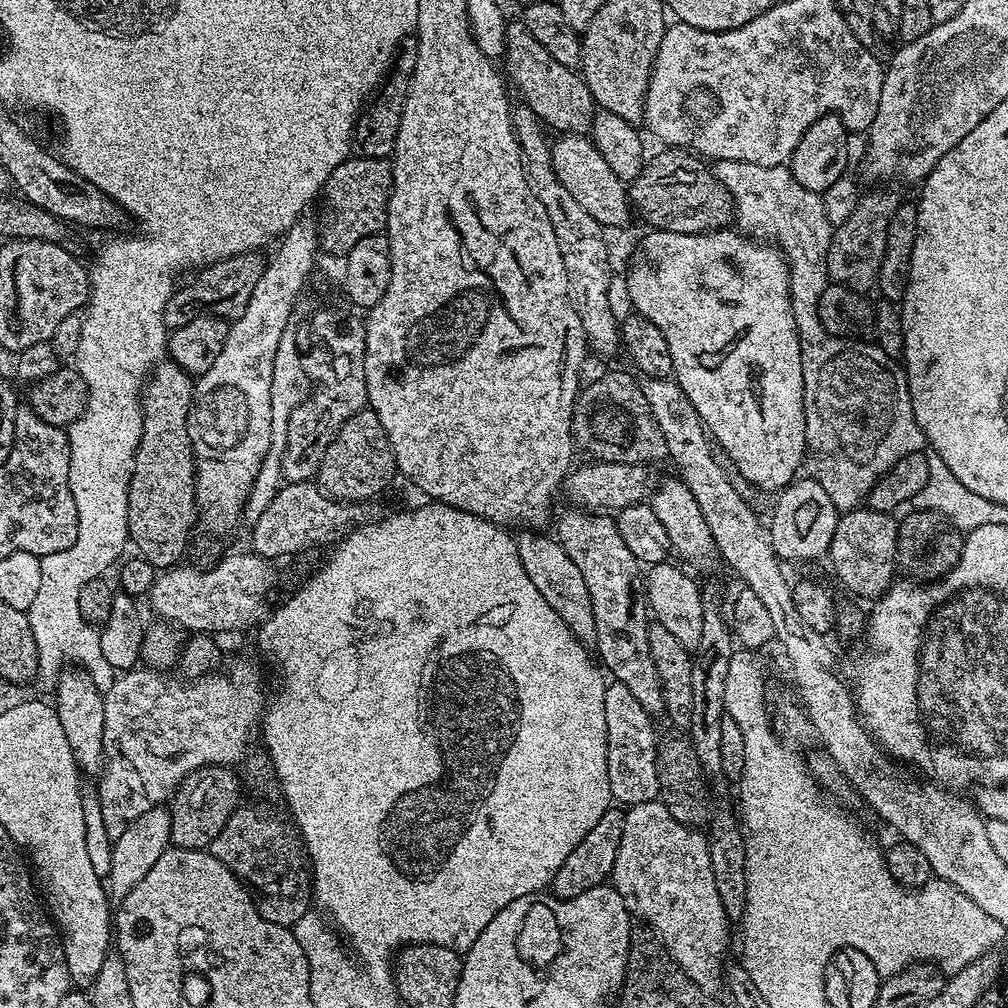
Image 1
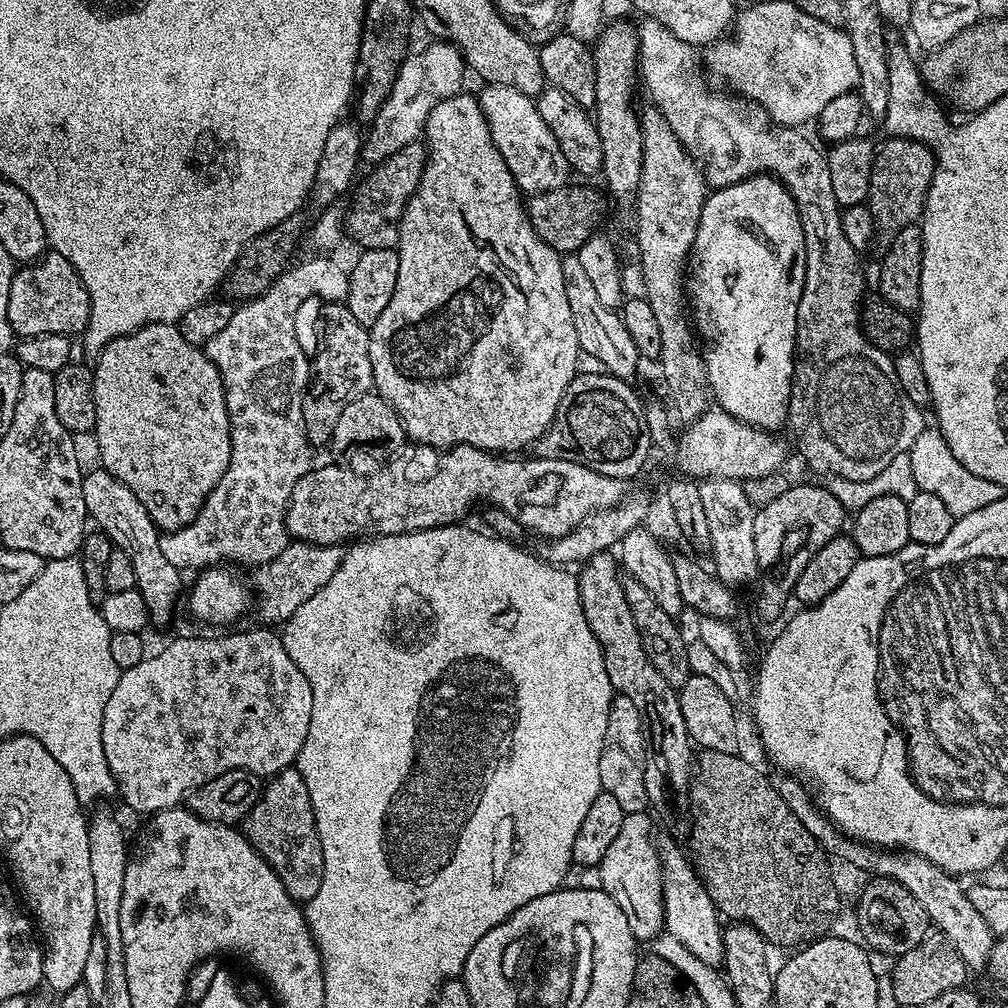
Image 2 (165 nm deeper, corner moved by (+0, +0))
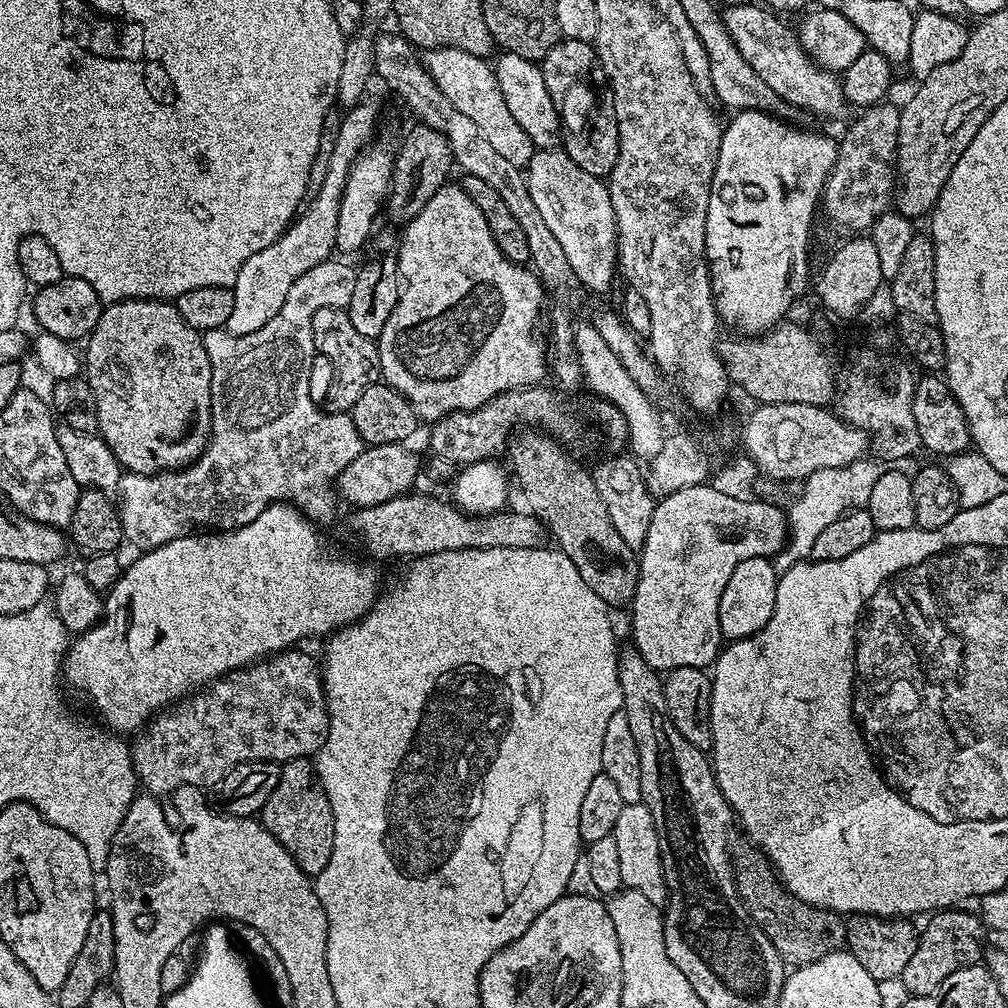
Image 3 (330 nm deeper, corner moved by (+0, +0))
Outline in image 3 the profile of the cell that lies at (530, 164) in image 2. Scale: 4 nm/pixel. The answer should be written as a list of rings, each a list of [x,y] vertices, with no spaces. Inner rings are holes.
[[[434,48],[423,53],[422,61],[427,73],[433,76],[438,90],[442,90],[442,94],[453,103],[455,109],[474,120],[482,138],[490,142],[502,154],[502,158],[519,166],[527,165],[534,145],[510,114],[496,81],[493,65],[485,57],[457,48]]]

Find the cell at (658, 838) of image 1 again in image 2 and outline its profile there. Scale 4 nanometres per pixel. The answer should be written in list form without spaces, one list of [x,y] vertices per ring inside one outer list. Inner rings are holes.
[[[647,811],[625,813],[622,829],[618,830],[613,845],[606,850],[605,857],[596,867],[599,887],[621,907],[629,923],[630,932],[640,942],[644,942],[644,940],[648,940],[648,942],[655,941],[656,937],[661,935],[664,922],[664,899],[662,898],[664,883],[662,882],[662,870],[660,869],[660,853],[657,841],[655,839],[652,841],[652,824],[648,821],[648,815]]]

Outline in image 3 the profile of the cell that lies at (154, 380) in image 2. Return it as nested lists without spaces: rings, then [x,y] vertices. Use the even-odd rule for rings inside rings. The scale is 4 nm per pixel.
[[[120,300],[117,304],[109,304],[101,311],[98,318],[98,326],[94,326],[94,330],[86,338],[86,345],[88,344],[88,353],[83,353],[82,360],[86,365],[86,379],[94,390],[94,402],[98,406],[98,435],[101,436],[107,444],[110,446],[110,450],[114,454],[114,458],[118,458],[121,469],[137,472],[143,476],[154,476],[157,472],[170,472],[173,470],[179,470],[188,467],[189,464],[193,464],[197,458],[204,452],[204,449],[208,447],[208,437],[212,435],[212,390],[214,387],[214,381],[212,379],[212,367],[210,366],[210,358],[206,354],[204,349],[204,337],[196,329],[191,328],[189,324],[182,318],[182,314],[178,314],[175,303],[166,300]]]

